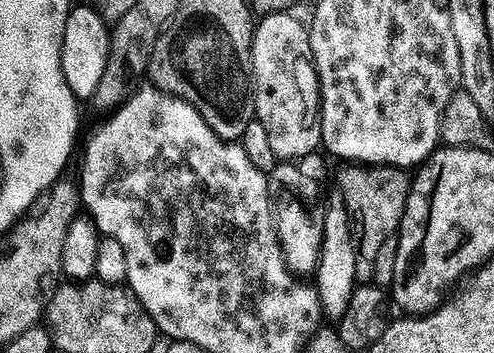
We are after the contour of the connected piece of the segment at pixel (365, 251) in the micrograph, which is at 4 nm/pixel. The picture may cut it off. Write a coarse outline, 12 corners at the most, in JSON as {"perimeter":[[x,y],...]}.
{"perimeter":[[344,165],[338,193],[356,240],[356,277],[400,230],[410,175]]}

